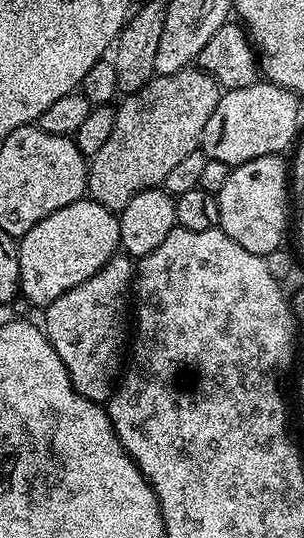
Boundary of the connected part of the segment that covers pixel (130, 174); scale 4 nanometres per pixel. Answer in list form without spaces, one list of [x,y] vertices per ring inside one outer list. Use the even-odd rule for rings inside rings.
[[[192,65],[172,75],[156,75],[140,91],[126,96],[122,100],[124,103],[118,104],[109,140],[99,153],[91,157],[88,164],[88,196],[117,213],[123,210],[136,193],[160,186],[166,174],[182,158],[198,150],[201,133],[204,132],[205,124],[213,114],[213,109],[217,109],[220,94],[219,82],[207,72],[200,71],[198,66]]]

